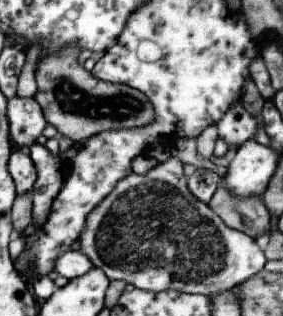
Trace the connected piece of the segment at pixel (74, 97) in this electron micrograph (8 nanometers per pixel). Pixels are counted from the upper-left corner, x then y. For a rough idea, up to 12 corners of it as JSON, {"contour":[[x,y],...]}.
{"contour":[[77,47],[37,65],[46,121],[85,141],[156,119],[145,93],[96,79]]}

